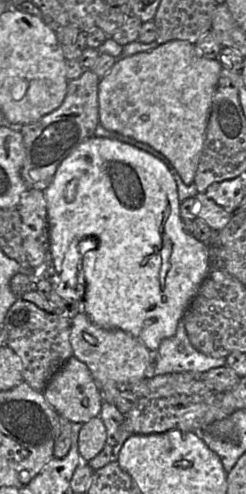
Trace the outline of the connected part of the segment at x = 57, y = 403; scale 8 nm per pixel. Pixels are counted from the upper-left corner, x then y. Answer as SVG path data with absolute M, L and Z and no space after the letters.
M70 357L52 377L43 391L43 395L52 408L69 421L86 423L100 415L103 400L99 385L93 378L90 370L80 360Z

